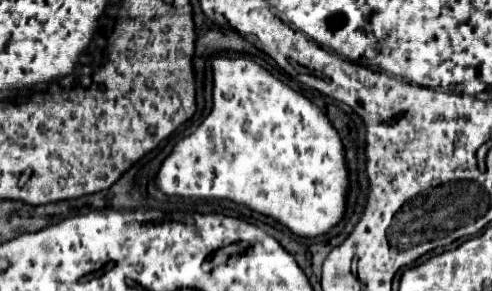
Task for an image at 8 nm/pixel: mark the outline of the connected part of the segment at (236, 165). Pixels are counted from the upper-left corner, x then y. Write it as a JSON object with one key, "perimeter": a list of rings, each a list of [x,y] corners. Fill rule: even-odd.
{"perimeter":[[[214,57],[212,75],[212,111],[198,125],[198,131],[174,145],[154,175],[154,187],[168,197],[230,199],[244,203],[244,207],[272,217],[298,237],[314,239],[336,227],[346,213],[350,179],[344,145],[328,117],[310,99],[284,85],[252,59]]]}

